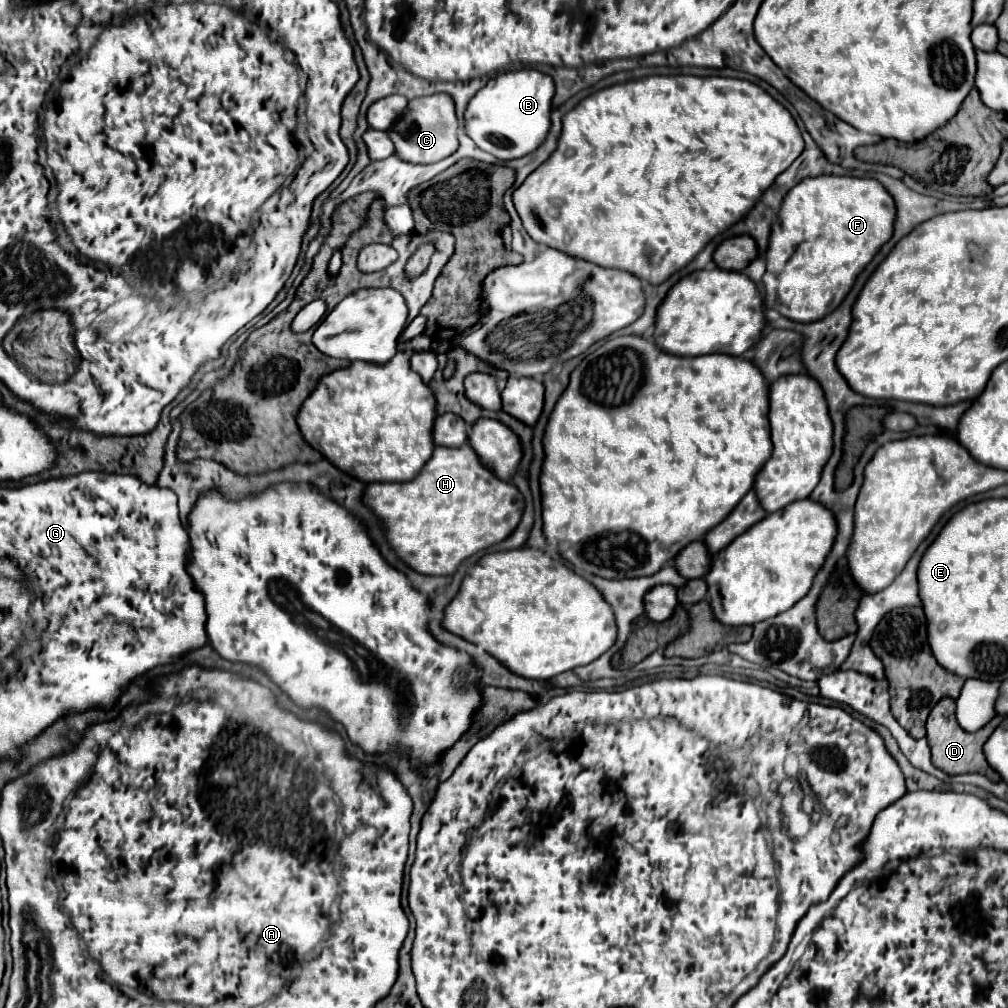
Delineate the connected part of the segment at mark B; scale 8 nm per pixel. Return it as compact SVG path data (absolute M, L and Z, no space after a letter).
M538 70L504 72L488 80L478 94L468 102L464 120L466 134L478 148L496 156L498 160L520 158L536 150L550 130L550 102L554 96L554 82Z

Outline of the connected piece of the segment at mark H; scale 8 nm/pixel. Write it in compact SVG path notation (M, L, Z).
M436 446L432 458L426 462L426 466L414 480L400 484L396 482L366 484L362 502L380 518L386 530L386 540L390 548L396 552L396 556L412 570L430 576L454 574L464 558L506 538L514 530L514 526L518 526L524 506L516 486L512 486L510 482L502 482L492 472L488 472L480 464L478 456L472 452L470 446L462 448Z

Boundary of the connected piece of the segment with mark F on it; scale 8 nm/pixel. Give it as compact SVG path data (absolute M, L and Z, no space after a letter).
M852 176L804 178L784 196L778 218L772 224L766 250L766 272L762 276L764 304L794 322L816 322L824 318L850 292L856 276L874 258L880 246L890 240L892 224L894 200L890 200L890 194L886 194L880 182Z

